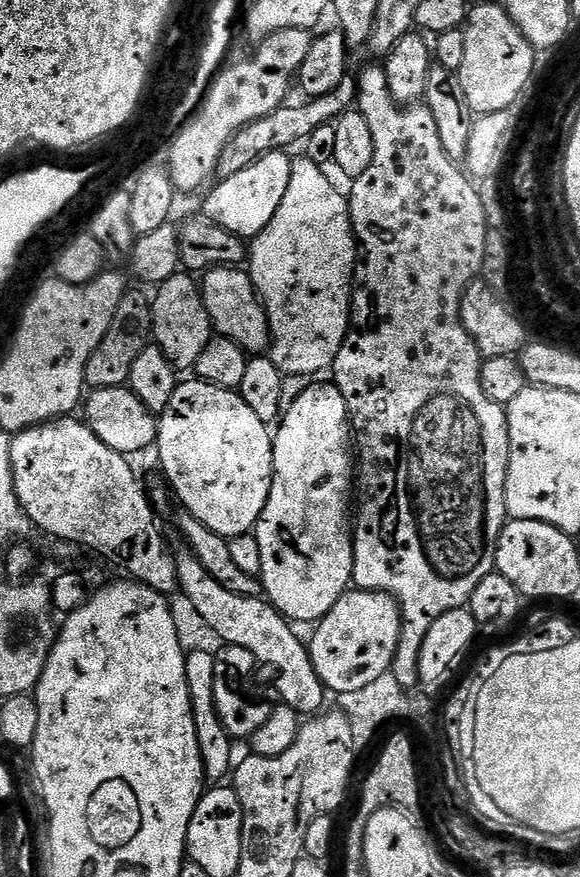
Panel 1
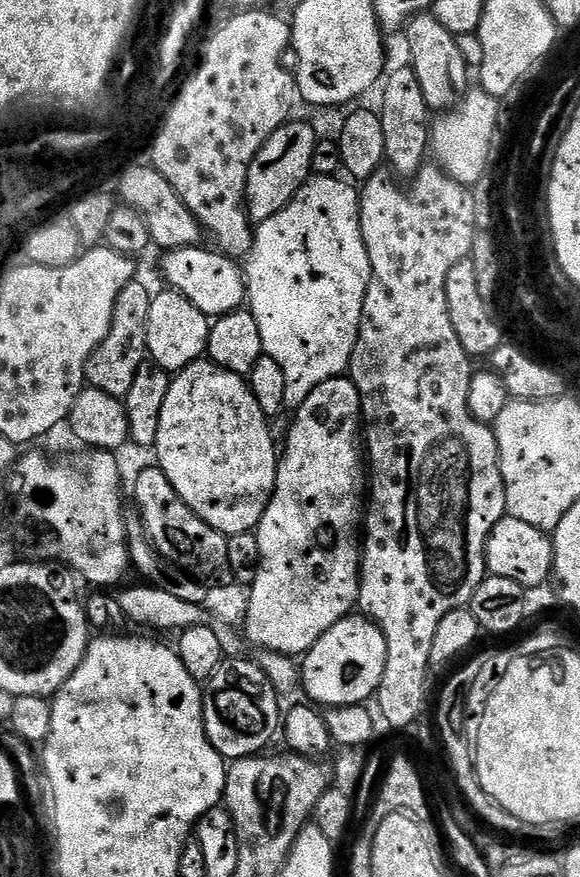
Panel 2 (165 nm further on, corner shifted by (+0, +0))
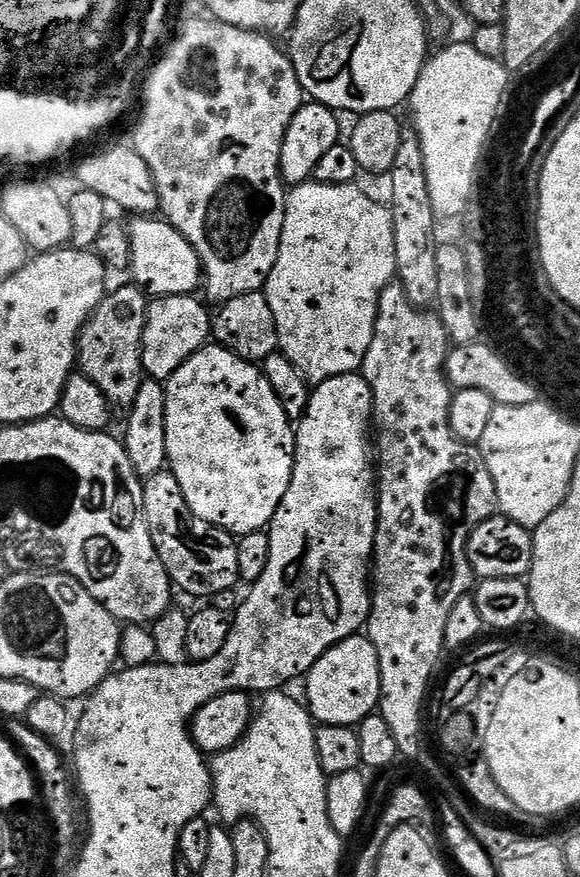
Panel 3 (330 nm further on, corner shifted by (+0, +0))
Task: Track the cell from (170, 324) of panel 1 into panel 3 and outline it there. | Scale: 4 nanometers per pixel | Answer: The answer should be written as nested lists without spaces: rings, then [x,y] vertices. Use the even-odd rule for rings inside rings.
[[[195,295],[162,296],[148,305],[142,362],[151,379],[167,382],[174,370],[182,366],[198,349],[209,343],[213,317],[196,301]]]

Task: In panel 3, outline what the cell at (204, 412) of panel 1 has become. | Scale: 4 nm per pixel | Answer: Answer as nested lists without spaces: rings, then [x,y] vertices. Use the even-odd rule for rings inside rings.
[[[209,342],[174,370],[164,389],[167,467],[178,478],[190,510],[237,538],[267,529],[292,481],[296,433],[263,371],[253,361],[238,358],[222,345]]]

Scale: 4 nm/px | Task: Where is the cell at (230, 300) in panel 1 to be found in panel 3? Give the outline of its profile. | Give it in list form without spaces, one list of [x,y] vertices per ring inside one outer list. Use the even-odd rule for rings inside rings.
[[[136,218],[133,221],[127,225],[132,244],[131,279],[152,298],[193,295],[197,291],[195,288],[199,289],[202,284],[200,259],[194,246],[163,218]]]

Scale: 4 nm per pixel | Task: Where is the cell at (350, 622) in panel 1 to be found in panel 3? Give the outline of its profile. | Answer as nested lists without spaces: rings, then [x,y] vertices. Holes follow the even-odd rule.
[[[357,634],[338,642],[307,674],[304,692],[308,695],[306,707],[317,725],[333,724],[351,728],[377,711],[380,703],[380,667],[378,650],[367,635]]]

